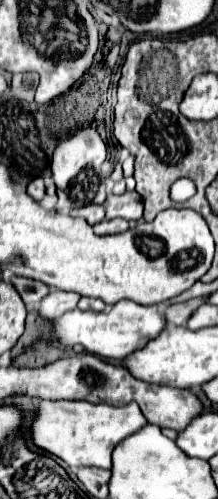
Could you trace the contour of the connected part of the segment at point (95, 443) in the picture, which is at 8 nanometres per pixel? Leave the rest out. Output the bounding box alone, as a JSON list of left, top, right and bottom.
[32,400,146,470]

